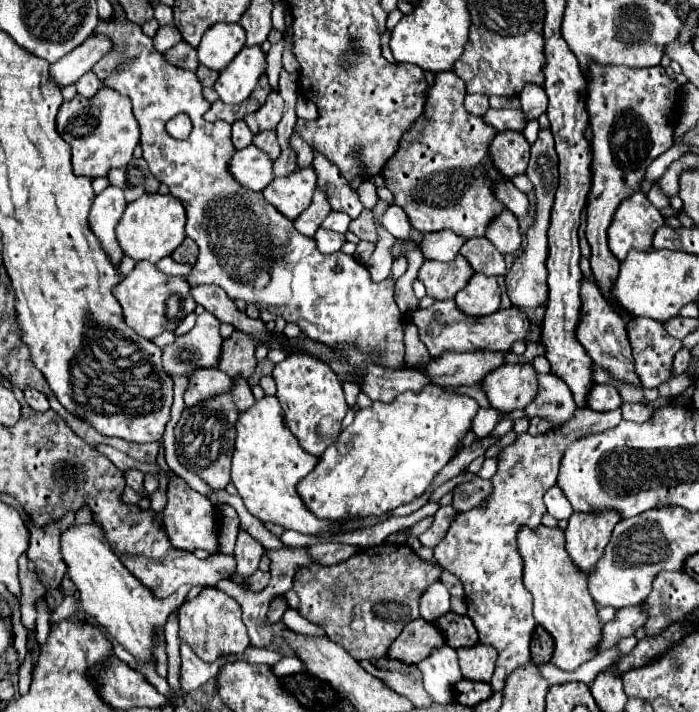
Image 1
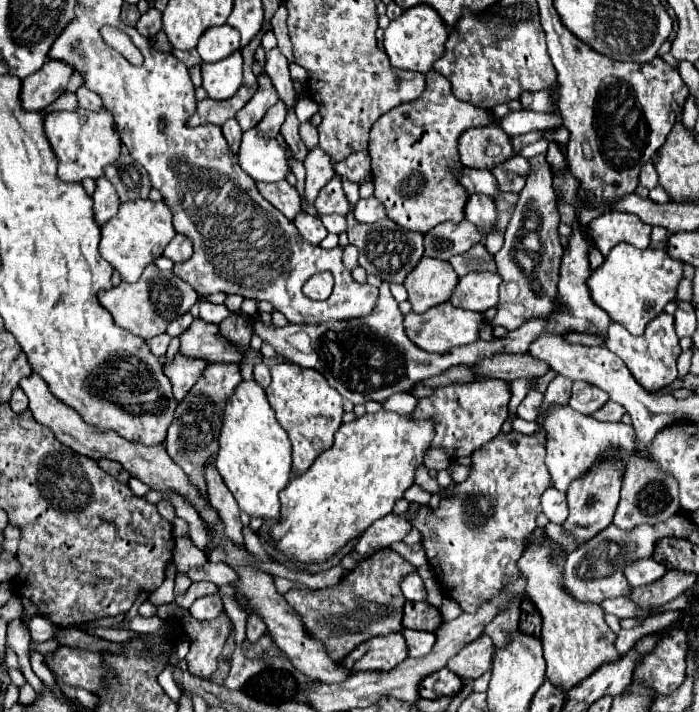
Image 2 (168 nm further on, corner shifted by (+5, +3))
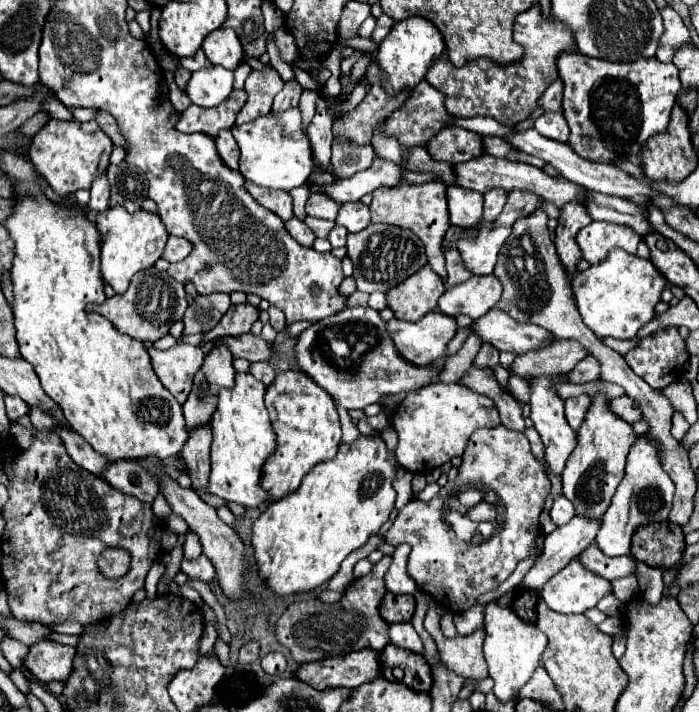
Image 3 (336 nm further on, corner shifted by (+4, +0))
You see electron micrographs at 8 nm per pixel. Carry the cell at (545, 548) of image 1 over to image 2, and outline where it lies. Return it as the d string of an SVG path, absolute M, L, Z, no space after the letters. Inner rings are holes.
M546 535L540 543L530 537L522 557L518 559L518 569L526 579L526 595L542 615L542 647L548 667L546 679L554 685L562 685L568 691L600 665L616 661L618 651L614 647L616 635L606 625L602 607L598 603L578 601L562 587L560 581L564 575L564 563L566 553L562 553L562 549Z

